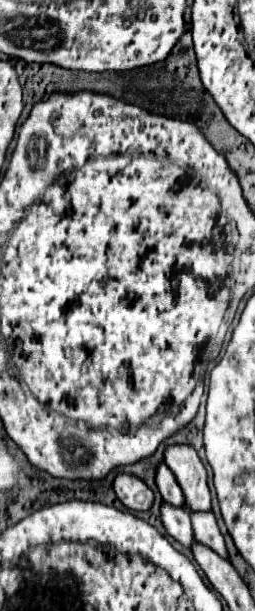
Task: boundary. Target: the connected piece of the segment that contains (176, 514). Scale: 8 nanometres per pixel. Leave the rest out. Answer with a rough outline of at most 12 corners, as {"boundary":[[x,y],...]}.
{"boundary":[[161,506],[165,530],[191,548],[191,516],[183,508]]}

